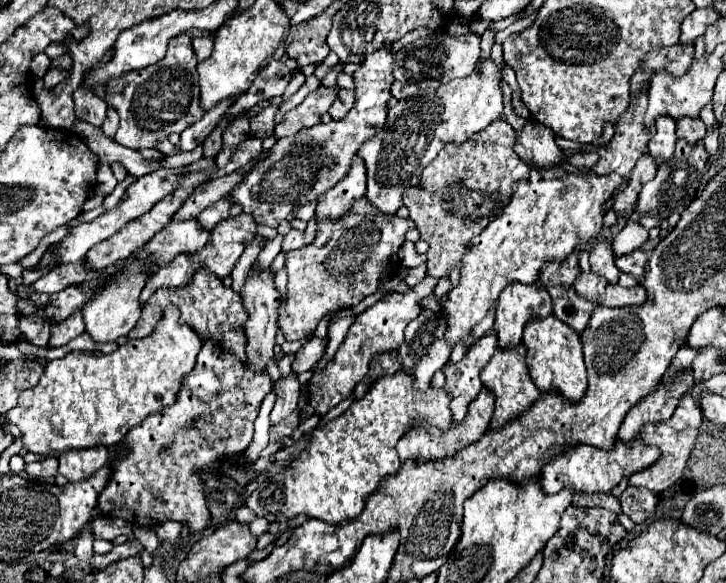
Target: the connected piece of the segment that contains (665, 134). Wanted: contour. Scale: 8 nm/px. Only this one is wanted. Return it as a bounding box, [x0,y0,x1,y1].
[648,115,676,163]

